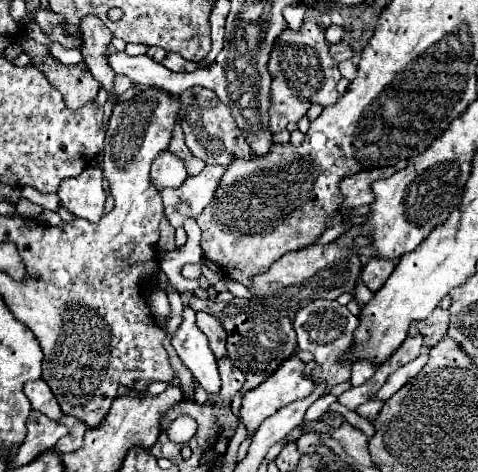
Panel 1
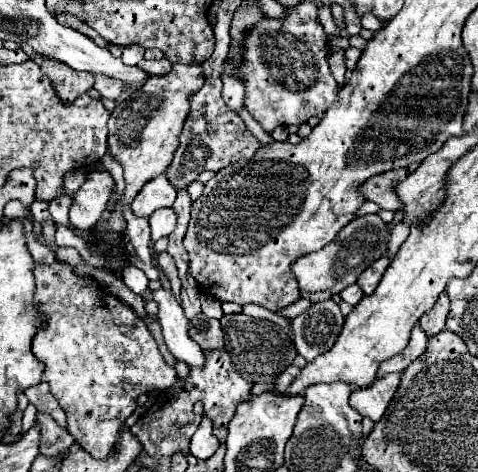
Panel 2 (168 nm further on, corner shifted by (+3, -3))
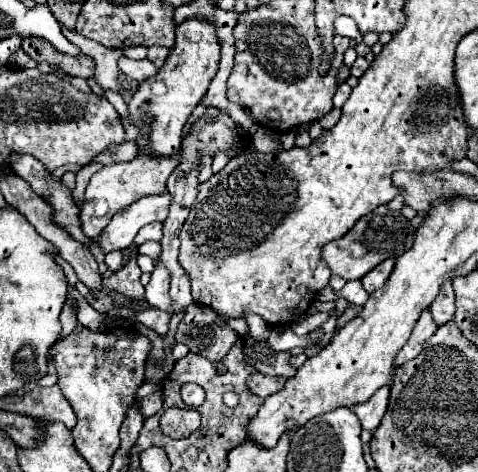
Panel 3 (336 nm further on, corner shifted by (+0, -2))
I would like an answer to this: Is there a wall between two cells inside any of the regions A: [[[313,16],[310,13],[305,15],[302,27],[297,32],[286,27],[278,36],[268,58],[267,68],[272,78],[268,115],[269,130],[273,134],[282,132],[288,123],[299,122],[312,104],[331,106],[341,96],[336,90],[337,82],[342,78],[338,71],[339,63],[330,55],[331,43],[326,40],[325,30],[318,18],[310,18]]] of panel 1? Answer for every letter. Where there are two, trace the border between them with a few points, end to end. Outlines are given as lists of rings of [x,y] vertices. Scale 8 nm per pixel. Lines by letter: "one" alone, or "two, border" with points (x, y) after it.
A: one

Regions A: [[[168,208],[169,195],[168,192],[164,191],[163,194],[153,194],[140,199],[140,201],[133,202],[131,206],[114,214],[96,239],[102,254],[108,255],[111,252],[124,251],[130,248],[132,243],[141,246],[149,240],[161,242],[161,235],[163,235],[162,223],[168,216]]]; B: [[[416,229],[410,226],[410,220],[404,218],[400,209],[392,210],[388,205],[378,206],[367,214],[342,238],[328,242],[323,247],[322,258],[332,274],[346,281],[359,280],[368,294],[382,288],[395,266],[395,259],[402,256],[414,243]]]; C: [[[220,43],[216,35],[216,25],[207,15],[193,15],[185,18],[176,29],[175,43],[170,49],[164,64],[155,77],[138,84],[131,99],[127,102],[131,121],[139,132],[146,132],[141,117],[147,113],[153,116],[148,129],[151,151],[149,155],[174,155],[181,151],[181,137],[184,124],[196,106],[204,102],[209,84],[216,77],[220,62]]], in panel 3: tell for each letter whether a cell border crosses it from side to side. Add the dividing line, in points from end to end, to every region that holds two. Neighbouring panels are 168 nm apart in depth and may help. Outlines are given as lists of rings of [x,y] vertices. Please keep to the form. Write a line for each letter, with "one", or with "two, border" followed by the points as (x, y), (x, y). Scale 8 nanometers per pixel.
A: two, border (161, 223), (159, 221), (151, 221), (144, 225), (133, 237), (133, 242)
B: two, border (394, 259), (387, 257), (361, 279)
C: one

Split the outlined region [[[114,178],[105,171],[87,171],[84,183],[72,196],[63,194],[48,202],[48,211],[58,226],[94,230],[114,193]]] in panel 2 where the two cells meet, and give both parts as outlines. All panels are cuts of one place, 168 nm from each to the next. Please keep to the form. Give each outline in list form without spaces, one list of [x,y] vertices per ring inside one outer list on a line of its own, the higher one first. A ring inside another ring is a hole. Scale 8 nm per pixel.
[[[87,171],[84,183],[72,195],[69,209],[71,226],[77,230],[94,230],[114,193],[114,178],[105,171]]]
[[[63,194],[53,201],[48,202],[48,211],[52,215],[52,219],[58,226],[63,225],[70,227],[69,209],[72,203],[72,196]]]

